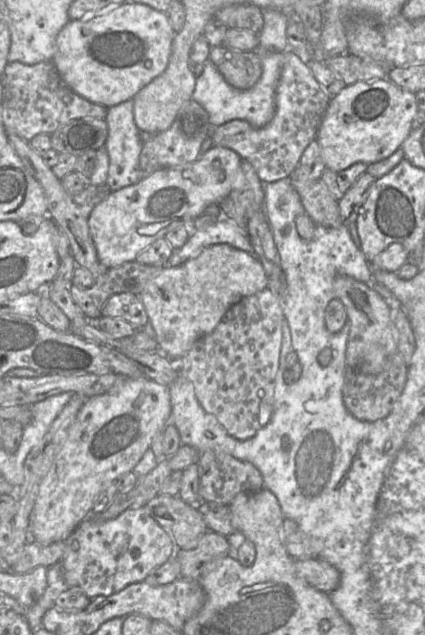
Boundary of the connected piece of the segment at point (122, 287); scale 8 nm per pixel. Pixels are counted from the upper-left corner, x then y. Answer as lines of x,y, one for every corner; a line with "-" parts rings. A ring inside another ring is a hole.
135,261
127,262
108,269
105,274
95,279
90,288
79,288
71,284
71,297
89,320
97,320
102,316
102,308
110,296
119,293
140,296
162,268

